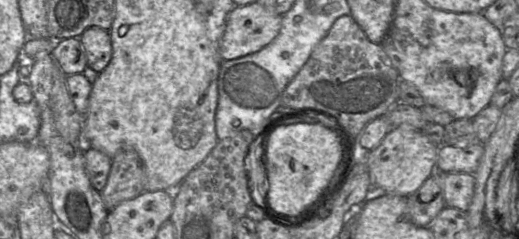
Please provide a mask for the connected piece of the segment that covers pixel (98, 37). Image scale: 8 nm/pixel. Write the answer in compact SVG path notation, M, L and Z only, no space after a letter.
M93 26L86 29L79 40L85 52L87 66L97 73L103 71L112 55L109 32Z

